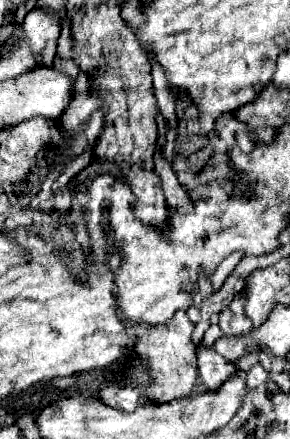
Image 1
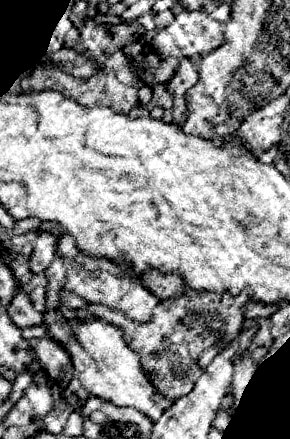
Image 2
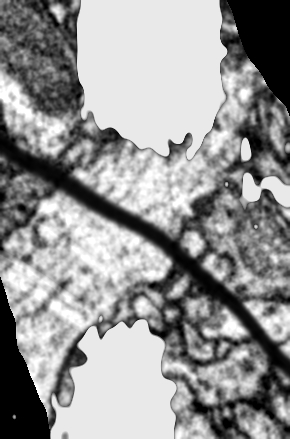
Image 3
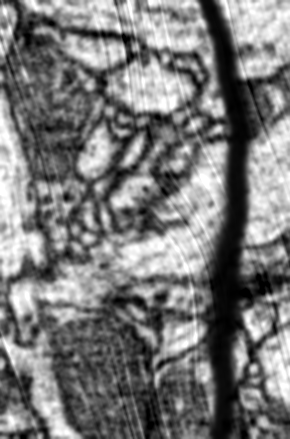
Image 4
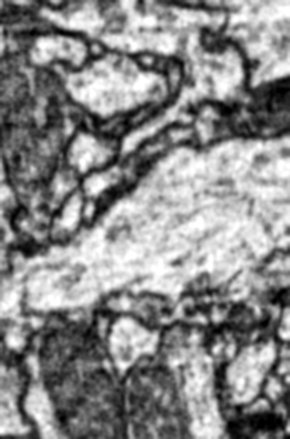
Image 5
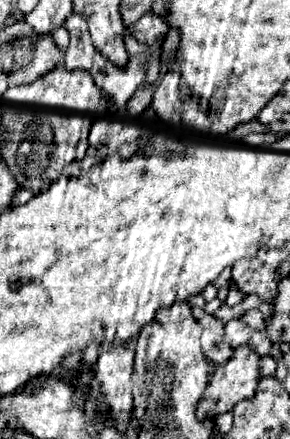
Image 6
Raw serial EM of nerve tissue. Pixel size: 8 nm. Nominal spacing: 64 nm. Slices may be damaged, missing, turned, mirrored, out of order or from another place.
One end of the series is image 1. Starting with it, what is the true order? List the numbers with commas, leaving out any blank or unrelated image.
1, 6, 2, 3, 5, 4

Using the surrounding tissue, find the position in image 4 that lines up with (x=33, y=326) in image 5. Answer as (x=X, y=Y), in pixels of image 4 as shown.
(x=47, y=326)

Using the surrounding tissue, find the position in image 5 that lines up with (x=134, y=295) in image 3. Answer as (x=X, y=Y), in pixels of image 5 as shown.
(x=206, y=148)

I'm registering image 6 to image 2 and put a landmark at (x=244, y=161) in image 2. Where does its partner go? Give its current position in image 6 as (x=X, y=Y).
(x=113, y=319)

